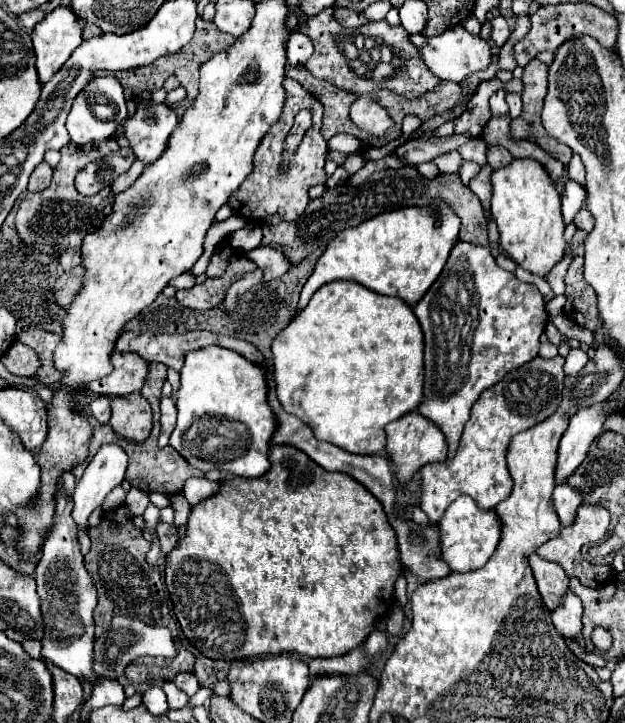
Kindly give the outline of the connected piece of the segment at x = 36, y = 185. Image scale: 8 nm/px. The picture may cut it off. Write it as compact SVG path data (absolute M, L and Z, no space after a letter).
M40 163L36 169L34 169L34 173L32 173L32 177L30 177L30 183L28 183L28 191L42 191L42 189L46 189L48 185L50 185L50 179L52 179L53 168L48 165L48 163Z

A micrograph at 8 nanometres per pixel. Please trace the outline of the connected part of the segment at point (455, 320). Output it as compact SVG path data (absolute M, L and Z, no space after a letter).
M458 241L440 277L414 307L414 313L424 331L426 345L424 399L418 411L444 431L449 445L447 460L453 459L456 454L464 423L468 421L470 409L478 401L480 393L496 385L514 367L520 367L538 355L538 339L548 323L544 305L546 303L542 293L532 283L522 283L514 273L498 267L488 247Z

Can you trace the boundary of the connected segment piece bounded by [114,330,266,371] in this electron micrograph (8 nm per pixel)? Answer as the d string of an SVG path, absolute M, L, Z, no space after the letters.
M196 330L187 332L186 334L159 334L149 335L142 333L126 333L126 335L120 335L118 341L116 341L116 347L120 352L134 352L138 353L140 357L144 357L146 361L160 361L168 367L172 367L174 371L180 371L182 369L182 361L184 361L184 355L188 351L194 351L194 349L200 349L200 347L206 347L206 345L220 345L220 347L226 347L226 349L232 349L232 351L238 351L240 355L252 359L252 361L266 361L258 349L246 341L240 341L240 339L234 339L234 337L226 337L226 335L214 335L210 331Z

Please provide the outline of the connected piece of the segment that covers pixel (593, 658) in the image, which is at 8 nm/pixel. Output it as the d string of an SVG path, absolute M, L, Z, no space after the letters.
M570 641L572 645L570 645L570 649L574 649L574 655L578 655L582 661L586 661L588 665L594 665L594 667L602 667L602 657L600 655L590 655L590 653L586 653L584 649L580 649L578 645L576 645L576 641Z

